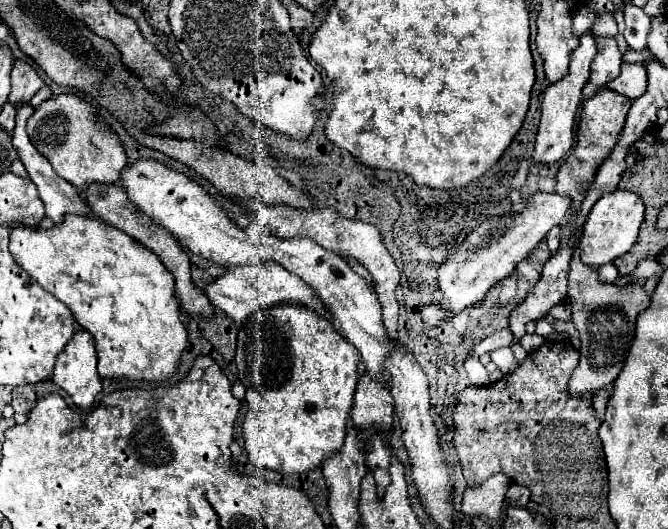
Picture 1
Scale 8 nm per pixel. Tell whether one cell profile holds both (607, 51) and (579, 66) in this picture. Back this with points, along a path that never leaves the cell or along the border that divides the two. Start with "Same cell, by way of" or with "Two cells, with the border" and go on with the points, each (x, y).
Two cells, with the border (589, 81), (591, 64), (593, 63), (594, 57), (597, 53), (596, 42), (594, 41), (593, 35)

